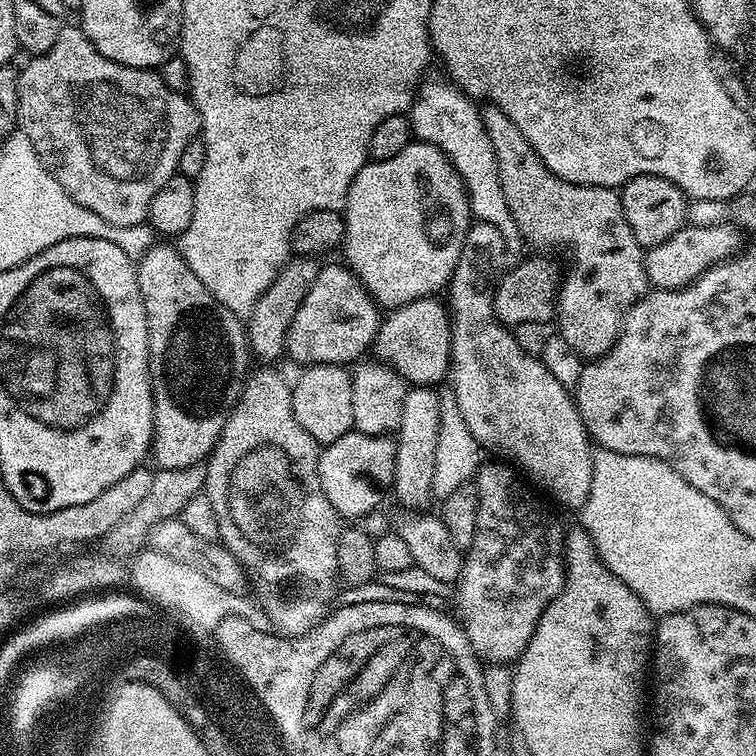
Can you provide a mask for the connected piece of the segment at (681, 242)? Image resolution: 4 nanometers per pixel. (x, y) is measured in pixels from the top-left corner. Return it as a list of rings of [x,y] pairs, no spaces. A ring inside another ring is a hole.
[[[689,223],[680,228],[670,239],[658,246],[647,249],[644,253],[644,269],[648,275],[649,285],[658,288],[684,288],[694,282],[706,270],[714,265],[729,260],[741,251],[742,232],[733,224],[716,226],[696,226]]]

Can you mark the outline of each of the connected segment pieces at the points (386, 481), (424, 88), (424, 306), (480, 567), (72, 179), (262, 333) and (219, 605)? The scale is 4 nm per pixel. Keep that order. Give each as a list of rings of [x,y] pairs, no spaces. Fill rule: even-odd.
[[[355,430],[342,434],[338,442],[325,444],[320,449],[320,489],[345,521],[363,521],[364,516],[383,505],[384,491],[387,493],[394,482],[395,457],[396,441],[391,435],[371,436]]]
[[[424,82],[419,85],[408,111],[413,137],[423,143],[438,145],[451,158],[458,174],[464,179],[473,217],[494,226],[494,230],[502,234],[505,253],[522,251],[526,248],[526,242],[518,230],[518,222],[514,222],[514,214],[510,214],[510,206],[506,206],[506,197],[502,195],[494,146],[490,146],[479,105],[450,82]]]
[[[427,296],[421,300],[410,302],[401,308],[393,308],[381,319],[380,329],[376,335],[374,345],[375,359],[382,364],[389,364],[412,386],[436,386],[441,383],[440,379],[447,377],[452,363],[452,322],[447,307],[439,304],[439,299]]]
[[[504,462],[492,463],[496,464],[481,463],[474,477],[478,490],[478,530],[474,530],[474,542],[466,550],[464,569],[460,571],[460,579],[454,585],[455,615],[472,643],[473,652],[481,661],[511,665],[526,650],[546,606],[562,590],[566,571],[566,528],[556,521],[555,514],[535,496],[537,493],[521,479],[515,467]]]
[[[65,26],[62,34],[58,34],[58,42],[54,42],[50,50],[33,55],[29,60],[32,61],[25,68],[19,69],[16,123],[19,132],[30,138],[42,166],[56,179],[58,186],[62,186],[62,190],[66,190],[66,194],[70,194],[70,198],[78,202],[78,206],[92,210],[111,226],[132,227],[145,223],[148,219],[150,198],[154,198],[154,194],[158,194],[158,190],[162,190],[162,186],[166,186],[166,182],[170,182],[170,178],[177,175],[178,158],[182,158],[182,150],[186,150],[187,144],[201,135],[200,115],[192,105],[191,99],[185,93],[170,90],[170,86],[162,82],[159,71],[122,66],[118,62],[106,59],[105,56],[100,56],[94,42],[86,38],[84,29],[79,26]]]
[[[293,255],[274,278],[274,282],[270,282],[262,298],[258,298],[258,302],[252,307],[252,312],[246,317],[248,347],[255,359],[257,356],[260,362],[276,362],[272,360],[285,355],[286,334],[290,330],[290,322],[294,322],[294,314],[298,314],[298,306],[302,306],[302,298],[310,294],[310,286],[314,286],[321,267],[319,259]]]
[[[151,550],[141,551],[136,558],[137,560],[131,561],[130,564],[130,580],[133,585],[136,583],[137,590],[148,599],[145,601],[161,609],[171,610],[185,621],[193,620],[188,622],[197,629],[200,627],[214,630],[231,616],[255,617],[256,608],[247,600],[247,595],[222,590],[222,586],[210,582],[210,578],[206,578],[206,574],[200,573],[199,570],[194,570],[194,566],[182,566],[182,562]]]

